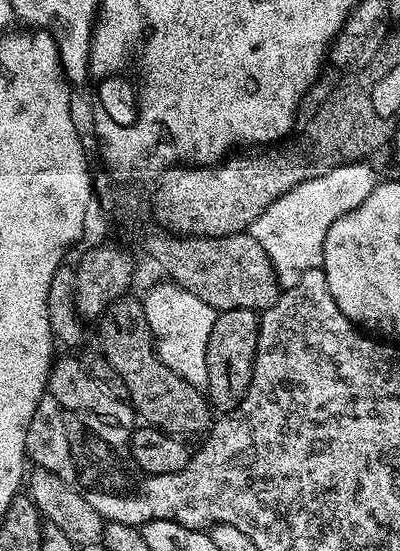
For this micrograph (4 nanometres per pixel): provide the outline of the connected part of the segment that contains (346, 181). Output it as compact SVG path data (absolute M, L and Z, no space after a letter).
M370 163L339 164L317 178L309 178L266 208L252 222L249 234L265 250L280 285L290 286L299 281L305 270L323 267L323 247L329 226L349 210L357 210L375 188L377 177Z

